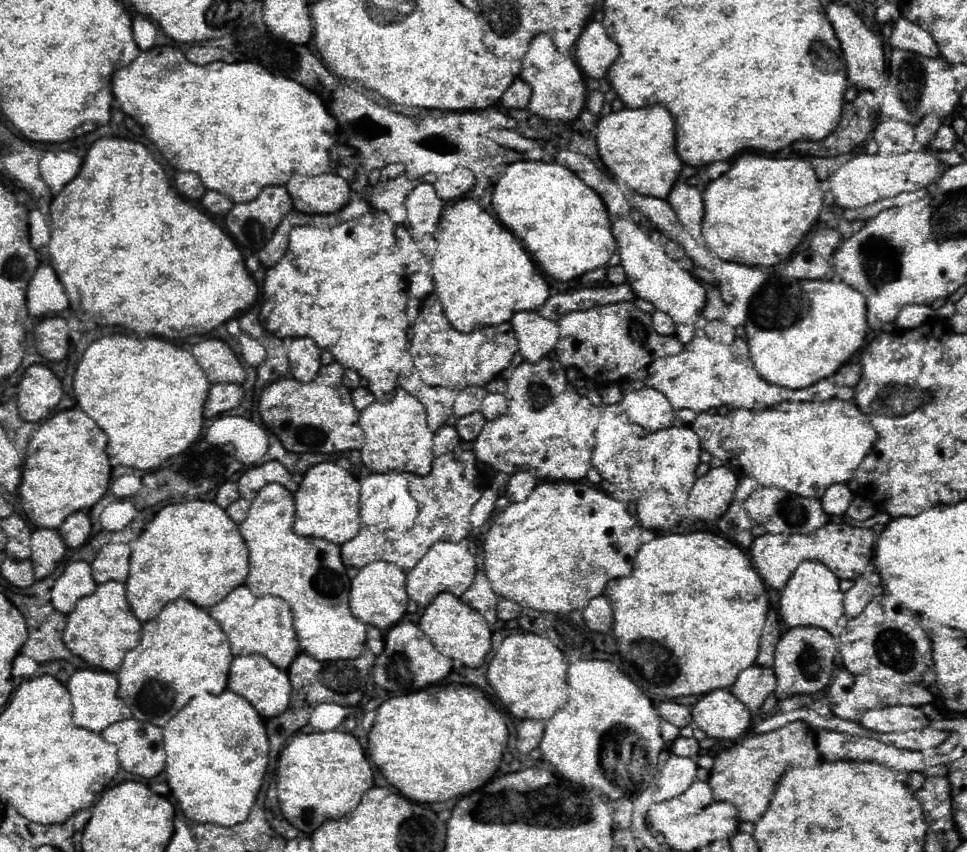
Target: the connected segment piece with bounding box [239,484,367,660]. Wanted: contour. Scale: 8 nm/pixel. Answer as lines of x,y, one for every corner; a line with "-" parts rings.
267,484
259,490
255,500
249,506
247,518
239,526
245,544
249,546
249,562
251,572
247,578
247,586
255,596
273,594
289,602
293,612
293,628
297,634
299,646
317,660
349,660
359,658
365,642
367,642
367,624
357,620
349,610
349,588
351,580
347,576
347,568
339,556
339,546
329,544
323,538
315,536
299,536
293,532
293,516
295,504
291,494
281,484

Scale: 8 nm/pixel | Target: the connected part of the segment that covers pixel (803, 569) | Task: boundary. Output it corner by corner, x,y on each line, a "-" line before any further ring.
803,562
781,590
778,611
780,619
788,628
815,626
837,638
841,632
837,622
843,616
843,592
839,590
837,576
821,562

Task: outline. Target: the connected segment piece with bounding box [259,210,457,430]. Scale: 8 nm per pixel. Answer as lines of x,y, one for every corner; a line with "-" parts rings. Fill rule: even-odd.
371,210
357,220
349,220
333,228
295,226
287,236
285,256
277,264
273,264
265,274
265,300
259,312
259,324
277,338
313,338
317,346
329,350
339,364
363,376
369,382
369,390
379,400
389,398
397,386
405,388
409,394
413,394
417,400
425,404
429,428
437,430
451,414
451,406
457,392
445,386
425,384
419,378
417,368
413,364
413,356
409,352
407,342
409,324
405,318
407,274
405,266
397,262
393,254
397,248
393,230
395,224
391,222
391,218
377,210

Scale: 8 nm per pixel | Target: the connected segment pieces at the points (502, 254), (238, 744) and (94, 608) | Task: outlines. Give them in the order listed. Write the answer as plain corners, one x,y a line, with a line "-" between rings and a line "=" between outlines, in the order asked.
459,198
441,216
437,252
433,254
431,266
435,292
441,300
443,312
449,324
459,332
471,332
479,326
497,326
511,320
519,310
539,310
550,296
550,287
538,273
525,244
497,220
487,216
473,198
=
227,688
221,694
197,692
191,696
188,704
163,726
163,736
167,756
164,770
166,782
184,816
197,822
215,822
221,826
233,826
247,820
265,774
269,754
265,726
255,708
=
105,582
99,584
91,596
77,600
75,610
67,618
63,640
65,646
73,654
81,656
85,662
101,670
117,672
125,652
133,650
139,644
139,634
141,634
141,622
135,618
135,614
129,608
129,602
125,598
125,584

